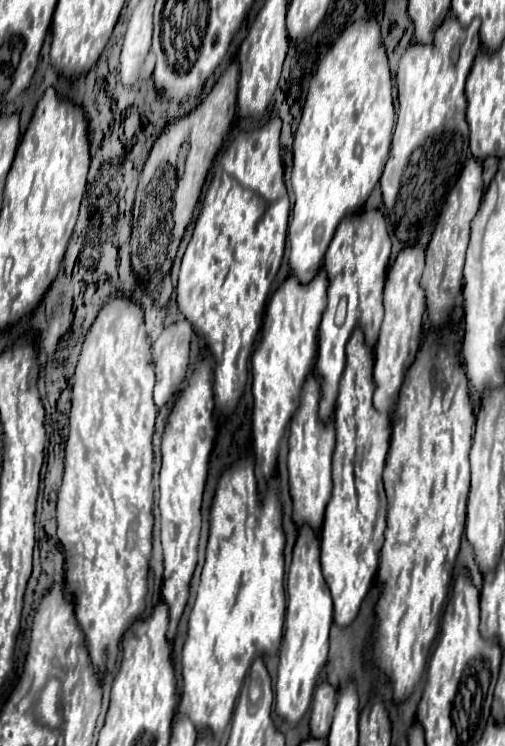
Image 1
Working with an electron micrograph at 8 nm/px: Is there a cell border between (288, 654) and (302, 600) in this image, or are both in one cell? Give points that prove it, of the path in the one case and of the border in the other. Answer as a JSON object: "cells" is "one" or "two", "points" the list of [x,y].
{"cells":"one","points":[[294,648]]}

